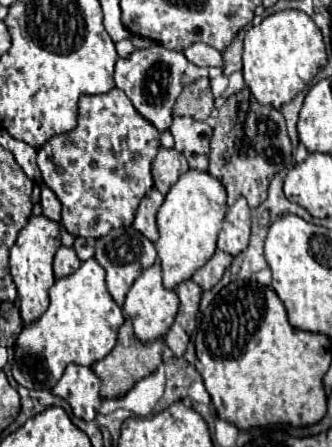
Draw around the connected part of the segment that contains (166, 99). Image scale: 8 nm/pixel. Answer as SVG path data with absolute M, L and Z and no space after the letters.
M154 44L150 48L134 50L132 54L118 58L114 82L116 82L116 88L126 92L126 96L132 100L134 108L146 120L150 120L160 132L164 132L166 128L170 128L172 108L174 108L174 102L176 102L178 94L182 92L182 88L186 84L198 80L200 76L212 76L214 78L218 74L222 74L222 68L198 68L192 62L188 62L182 52L166 50L164 46Z

